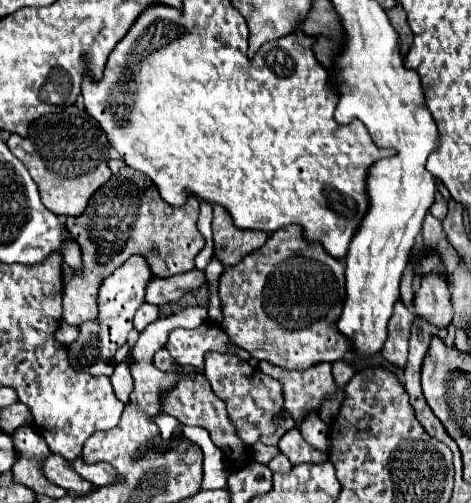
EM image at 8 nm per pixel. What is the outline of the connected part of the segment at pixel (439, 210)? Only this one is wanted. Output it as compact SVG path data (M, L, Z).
M435 193L435 201L433 201L433 205L431 205L429 211L431 211L431 215L437 217L439 221L445 219L445 215L447 215L447 201L445 201L445 197L443 197L441 193Z

